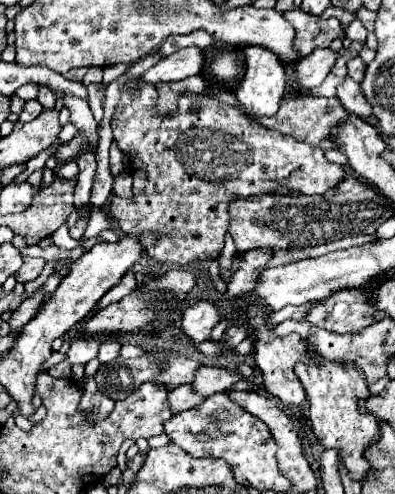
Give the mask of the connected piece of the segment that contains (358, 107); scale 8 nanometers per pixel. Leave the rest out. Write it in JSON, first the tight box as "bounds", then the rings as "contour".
{"bounds":[337,79,373,121],"contour":[[[345,79],[339,87],[337,87],[337,97],[341,101],[341,105],[349,111],[349,113],[355,113],[359,115],[361,119],[369,121],[373,117],[373,111],[369,107],[369,101],[365,99],[365,95],[361,95],[361,87],[357,81],[353,79]]]}

